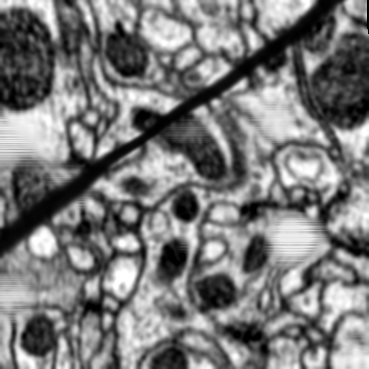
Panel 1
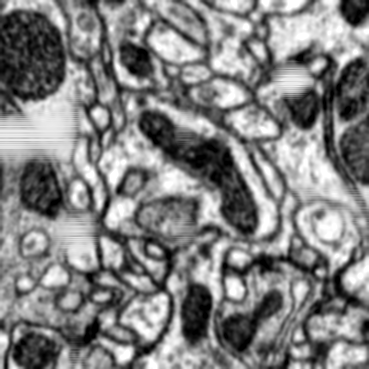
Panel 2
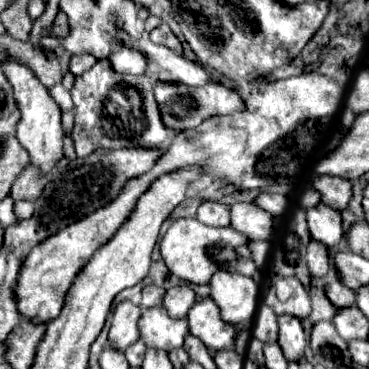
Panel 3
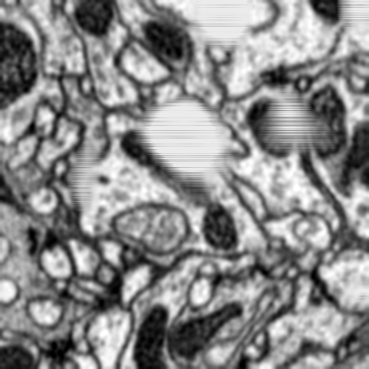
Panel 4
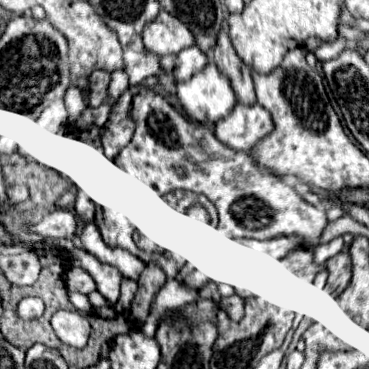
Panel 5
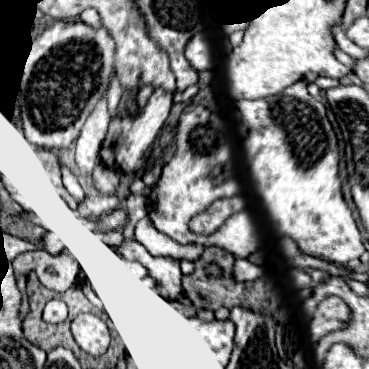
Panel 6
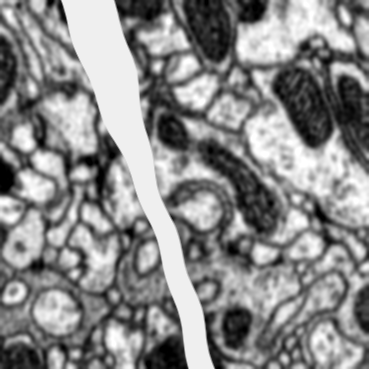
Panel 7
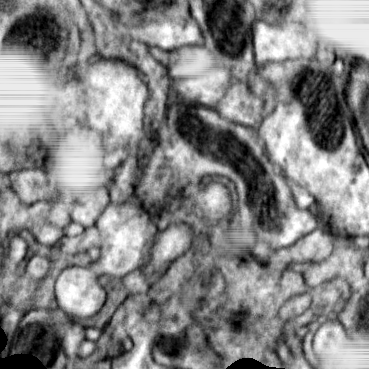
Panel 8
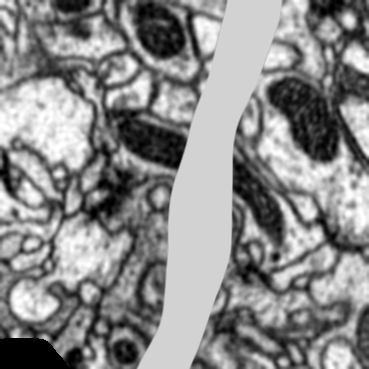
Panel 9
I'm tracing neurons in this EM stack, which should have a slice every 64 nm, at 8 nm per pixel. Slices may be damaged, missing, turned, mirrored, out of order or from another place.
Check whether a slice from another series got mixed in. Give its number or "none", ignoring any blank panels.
3

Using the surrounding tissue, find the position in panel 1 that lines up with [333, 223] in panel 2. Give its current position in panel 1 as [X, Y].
[309, 160]

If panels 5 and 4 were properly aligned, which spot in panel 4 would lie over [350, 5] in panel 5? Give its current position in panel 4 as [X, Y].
[340, 33]

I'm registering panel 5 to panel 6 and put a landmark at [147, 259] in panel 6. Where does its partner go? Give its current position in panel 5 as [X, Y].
[90, 269]

